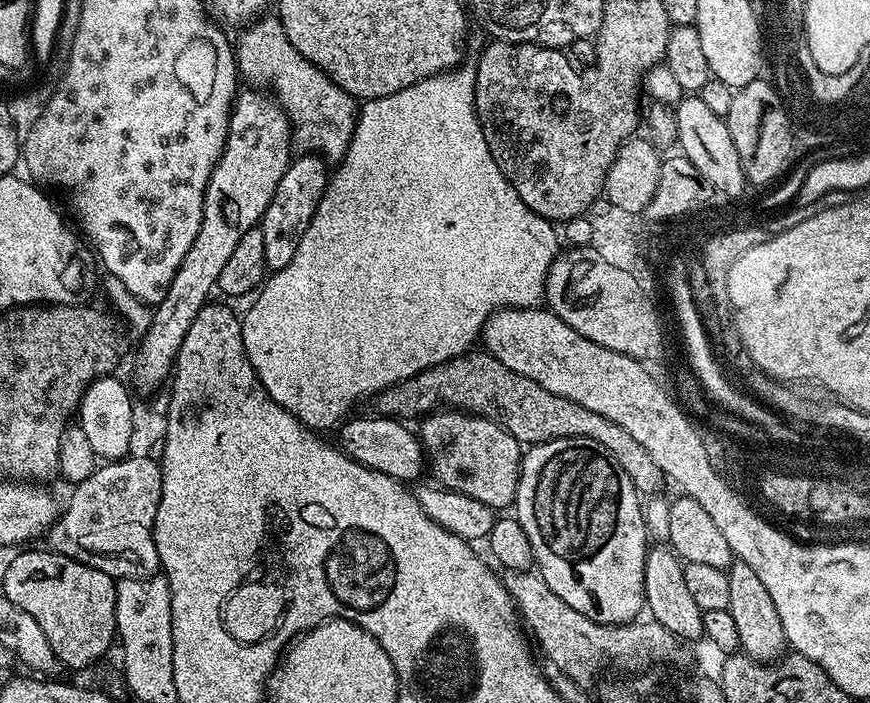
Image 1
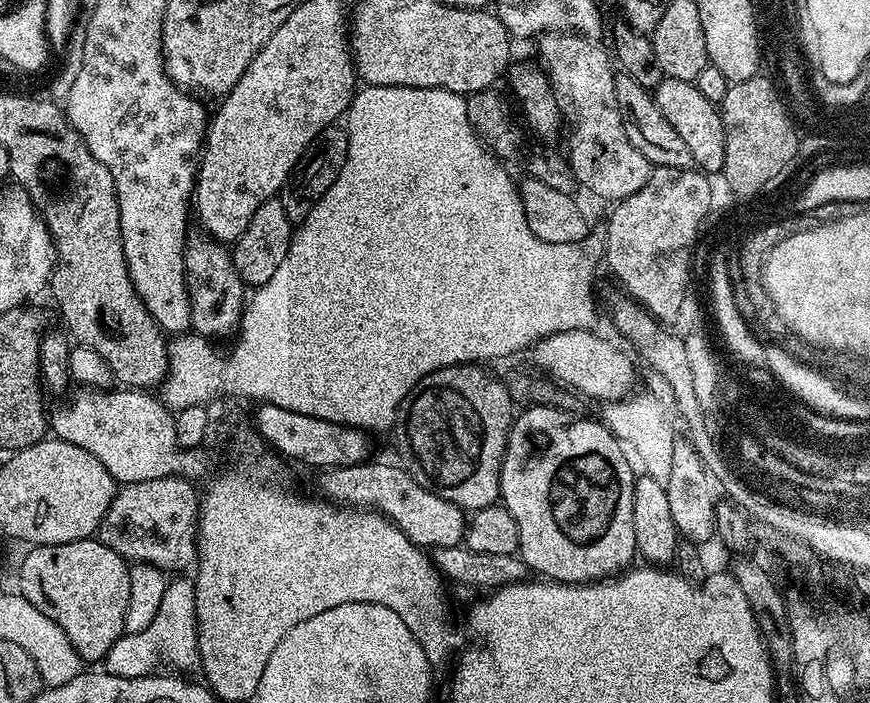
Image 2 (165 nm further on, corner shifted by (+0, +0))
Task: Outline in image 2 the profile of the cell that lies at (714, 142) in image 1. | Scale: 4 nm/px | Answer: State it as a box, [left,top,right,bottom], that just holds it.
[654,76,726,174]

